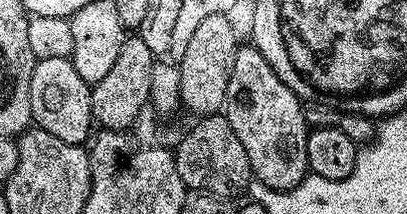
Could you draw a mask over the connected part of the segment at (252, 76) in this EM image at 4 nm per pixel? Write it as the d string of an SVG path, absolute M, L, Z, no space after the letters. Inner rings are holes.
M254 44L240 45L233 60L233 72L229 76L229 88L225 92L225 116L229 124L233 124L233 132L237 132L237 140L245 147L245 156L249 156L251 173L254 181L260 186L271 190L291 190L301 184L307 177L307 111L304 103L300 102L292 90L269 68L269 60L261 56Z

